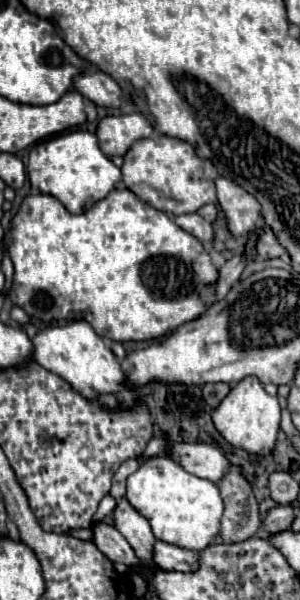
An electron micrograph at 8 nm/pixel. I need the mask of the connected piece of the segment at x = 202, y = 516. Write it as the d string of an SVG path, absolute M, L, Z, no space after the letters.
M157 455L145 459L141 467L127 479L127 501L149 521L155 539L201 551L219 535L223 517L223 499L215 483L187 473L169 457Z

